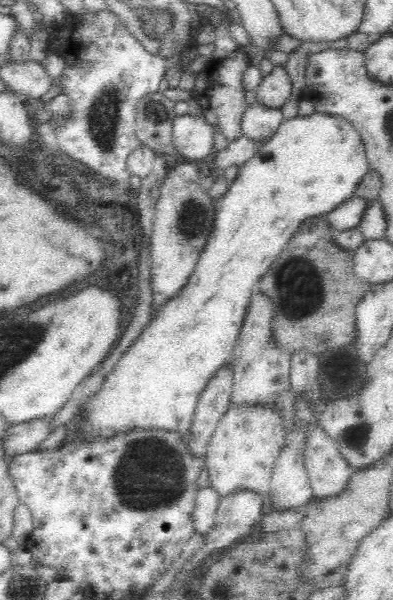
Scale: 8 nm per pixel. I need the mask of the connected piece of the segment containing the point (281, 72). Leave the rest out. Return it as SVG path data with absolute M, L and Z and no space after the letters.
M275 65L271 72L262 78L256 91L256 100L265 106L282 107L292 95L293 81L286 65Z

